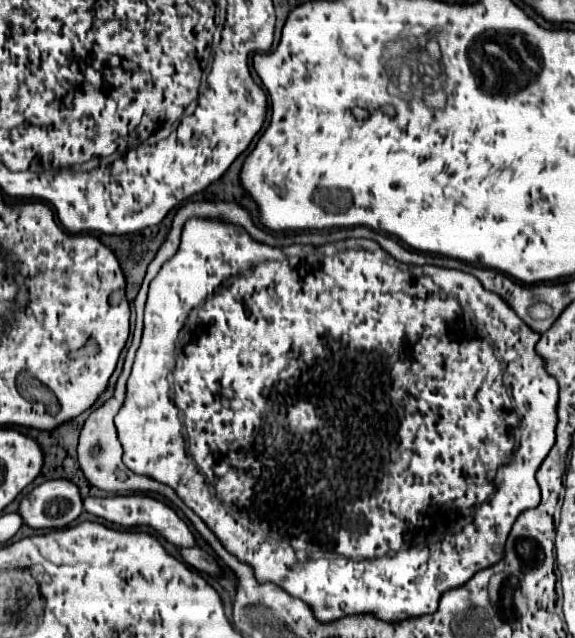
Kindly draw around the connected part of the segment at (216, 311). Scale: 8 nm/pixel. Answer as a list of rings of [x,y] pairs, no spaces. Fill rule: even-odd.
[[[192,218],[192,220],[188,220],[188,224],[186,224],[186,226],[184,226],[184,230],[182,230],[182,242],[180,242],[180,248],[178,248],[178,252],[176,252],[176,256],[174,256],[174,258],[170,258],[170,262],[166,262],[166,264],[164,264],[164,266],[162,266],[162,270],[160,270],[160,272],[158,272],[158,276],[156,276],[156,278],[154,278],[154,280],[152,280],[152,282],[150,282],[150,292],[148,292],[148,302],[146,302],[146,310],[144,310],[144,334],[142,334],[142,344],[140,344],[140,348],[138,348],[138,352],[136,352],[136,360],[134,360],[134,366],[132,366],[132,374],[130,374],[130,378],[128,378],[128,388],[126,388],[126,398],[124,398],[124,404],[122,404],[122,408],[120,408],[120,410],[118,410],[118,414],[116,414],[116,428],[118,428],[118,438],[120,438],[120,442],[122,442],[122,448],[124,448],[124,464],[126,464],[126,466],[128,466],[128,468],[130,468],[130,470],[132,470],[132,472],[136,472],[136,474],[146,474],[146,476],[150,476],[150,478],[154,478],[154,480],[158,480],[158,482],[164,482],[164,484],[168,484],[168,486],[172,486],[172,488],[174,488],[174,490],[176,490],[176,492],[178,492],[178,496],[180,496],[180,498],[182,498],[182,500],[184,500],[184,502],[186,502],[186,504],[188,504],[188,506],[190,506],[190,508],[192,508],[192,510],[194,510],[194,512],[196,512],[196,514],[198,514],[198,516],[200,516],[200,518],[202,518],[202,520],[204,520],[204,522],[206,522],[206,524],[208,524],[208,526],[210,526],[210,530],[212,530],[212,532],[216,532],[216,536],[218,536],[218,538],[220,538],[220,540],[222,540],[222,544],[226,544],[226,548],[228,548],[228,550],[230,550],[230,552],[234,552],[234,554],[236,554],[236,556],[238,556],[238,558],[240,558],[240,560],[242,560],[242,562],[248,562],[248,564],[250,564],[250,566],[252,566],[252,568],[254,568],[254,572],[256,572],[256,576],[258,576],[258,580],[264,580],[264,582],[274,582],[274,584],[278,584],[278,586],[280,586],[280,588],[284,588],[284,590],[286,590],[286,592],[290,592],[290,594],[292,594],[292,596],[298,596],[298,598],[300,598],[300,600],[304,600],[304,602],[306,602],[306,604],[310,604],[310,606],[312,606],[312,608],[314,608],[314,614],[316,614],[316,616],[318,616],[318,620],[322,620],[322,622],[326,622],[326,620],[336,620],[336,618],[340,618],[340,616],[346,616],[346,614],[360,614],[360,612],[374,612],[374,614],[376,614],[376,616],[378,616],[378,618],[382,618],[382,620],[386,620],[386,622],[398,622],[398,620],[404,620],[404,618],[410,618],[410,616],[422,616],[422,614],[430,614],[430,612],[436,612],[436,608],[438,608],[438,600],[440,600],[440,596],[442,596],[442,594],[444,594],[444,592],[446,592],[446,590],[450,590],[450,588],[456,588],[456,586],[462,586],[462,584],[464,584],[464,582],[468,582],[468,580],[470,580],[470,578],[472,578],[472,576],[474,576],[474,574],[476,574],[476,572],[478,572],[478,570],[482,570],[482,568],[486,568],[486,566],[492,566],[492,564],[496,564],[496,562],[498,562],[498,560],[500,560],[500,558],[502,558],[502,552],[504,552],[504,542],[506,542],[506,536],[508,536],[508,532],[510,532],[510,528],[512,528],[512,524],[514,524],[514,520],[516,520],[516,518],[518,518],[518,514],[520,514],[520,512],[524,512],[524,510],[528,510],[528,508],[534,508],[534,506],[536,506],[536,504],[538,504],[538,500],[540,500],[540,499],[541,499],[541,495],[540,495],[540,488],[539,488],[539,485],[538,485],[538,482],[536,482],[536,478],[534,478],[534,474],[536,474],[536,470],[538,470],[538,468],[540,468],[540,464],[542,464],[542,462],[543,462],[543,461],[544,461],[544,459],[545,459],[545,458],[546,458],[546,456],[548,456],[548,452],[550,452],[550,450],[551,450],[551,448],[552,448],[552,446],[554,446],[554,438],[556,438],[556,434],[554,434],[554,432],[556,432],[556,420],[558,420],[558,416],[556,416],[556,404],[558,404],[558,384],[556,384],[556,380],[554,380],[554,378],[550,378],[550,376],[548,376],[548,372],[546,372],[546,370],[544,370],[544,368],[542,368],[542,358],[538,358],[538,356],[536,356],[536,352],[534,352],[534,346],[536,346],[536,342],[538,342],[538,338],[540,338],[540,336],[538,336],[538,334],[536,334],[536,332],[532,332],[532,330],[530,330],[530,328],[526,328],[526,324],[522,324],[522,320],[518,320],[518,316],[514,316],[514,312],[512,312],[512,310],[510,310],[510,308],[508,308],[508,304],[506,304],[506,302],[504,302],[504,300],[502,300],[502,298],[500,298],[500,296],[496,296],[496,294],[492,294],[492,292],[486,292],[486,290],[484,290],[484,288],[482,288],[482,284],[478,284],[478,280],[476,280],[476,278],[474,278],[474,276],[470,276],[470,274],[464,274],[464,272],[454,272],[454,270],[450,270],[450,272],[448,272],[448,270],[442,270],[442,268],[436,268],[436,266],[422,266],[422,268],[417,268],[417,266],[406,266],[406,268],[404,268],[404,266],[402,266],[402,264],[400,264],[400,262],[396,262],[396,260],[394,260],[394,258],[392,258],[392,256],[390,256],[390,254],[386,254],[386,252],[384,252],[384,250],[380,250],[380,248],[378,248],[378,246],[376,246],[376,252],[368,252],[368,250],[345,250],[345,247],[347,247],[347,242],[349,242],[349,245],[350,245],[350,239],[354,239],[354,238],[349,238],[349,240],[348,240],[348,239],[346,239],[346,240],[343,240],[343,241],[338,241],[338,242],[331,242],[331,243],[328,243],[328,244],[325,244],[325,245],[324,245],[324,246],[321,246],[321,247],[320,247],[320,248],[319,248],[319,249],[317,249],[317,252],[316,252],[316,250],[314,250],[314,248],[312,248],[312,250],[298,250],[298,248],[296,248],[296,246],[294,246],[294,248],[290,248],[290,256],[286,256],[286,254],[284,254],[284,248],[270,248],[270,246],[264,246],[264,244],[258,244],[258,242],[256,242],[256,240],[250,240],[250,236],[246,236],[246,232],[244,232],[244,228],[238,228],[238,226],[236,226],[236,224],[222,224],[222,222],[220,222],[220,220],[198,220],[198,218]],[[410,271],[411,271],[411,272],[418,272],[418,274],[424,274],[424,276],[420,276],[420,278],[416,278],[416,276],[412,276],[412,274],[410,274]],[[200,304],[202,304],[202,308],[200,308],[200,312],[198,312],[198,324],[196,324],[196,326],[192,326],[192,328],[190,328],[190,326],[188,326],[188,324],[186,324],[186,322],[188,322],[188,314],[190,314],[190,312],[192,312],[192,310],[194,310],[194,308],[198,308],[198,306],[200,306]],[[306,352],[310,352],[310,354],[312,354],[312,358],[314,358],[314,356],[316,356],[316,358],[322,358],[322,356],[326,356],[326,364],[306,364]],[[172,370],[174,370],[174,380],[176,380],[176,384],[174,384],[174,392],[176,392],[176,400],[174,400],[174,402],[176,402],[176,406],[178,406],[178,408],[180,408],[180,412],[182,412],[182,422],[184,422],[184,428],[186,428],[186,434],[188,434],[188,448],[190,448],[190,452],[186,452],[186,442],[184,442],[184,436],[182,436],[182,422],[180,422],[180,414],[178,414],[178,408],[174,408],[174,402],[172,402],[172,400],[170,400],[170,384],[168,384],[168,376],[170,376],[170,374],[172,374]],[[232,396],[234,396],[234,430],[232,430],[232,426],[230,426],[230,424],[232,424],[232,410],[226,410],[226,414],[224,414],[224,412],[222,412],[222,414],[220,414],[220,410],[222,410],[222,408],[220,408],[220,400],[226,400],[226,402],[228,402],[228,398],[232,398]],[[276,424],[278,424],[278,430],[282,430],[282,428],[284,428],[284,424],[288,424],[288,436],[290,436],[290,438],[288,438],[288,440],[286,440],[286,442],[280,442],[280,440],[276,440],[276,438],[274,438],[274,434],[272,434],[272,430],[274,430],[274,426],[276,426]]]

